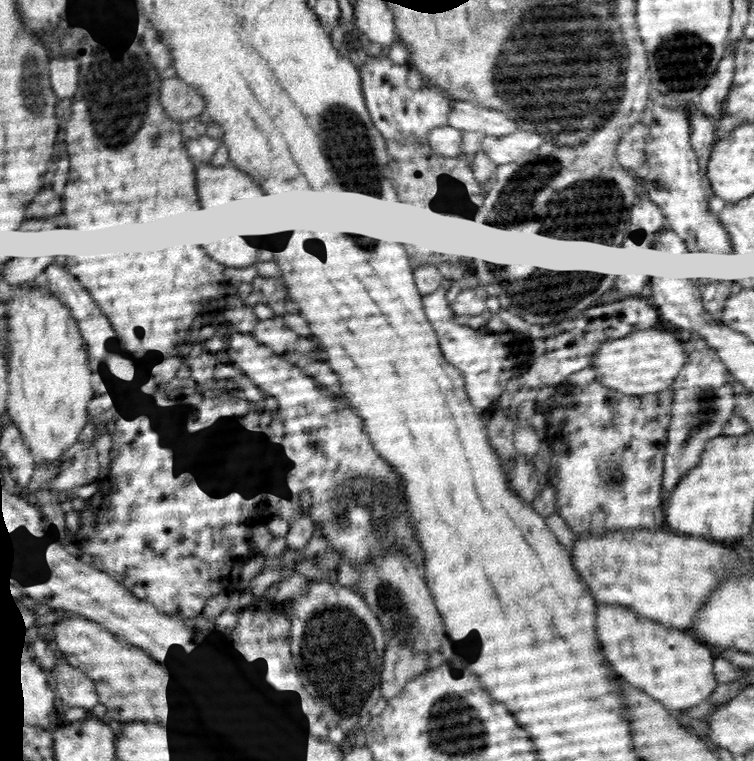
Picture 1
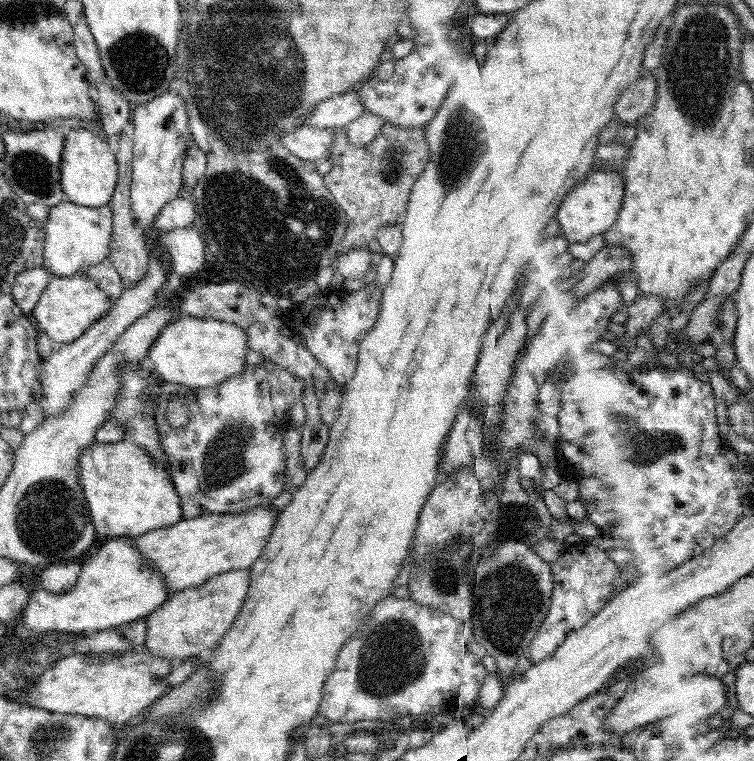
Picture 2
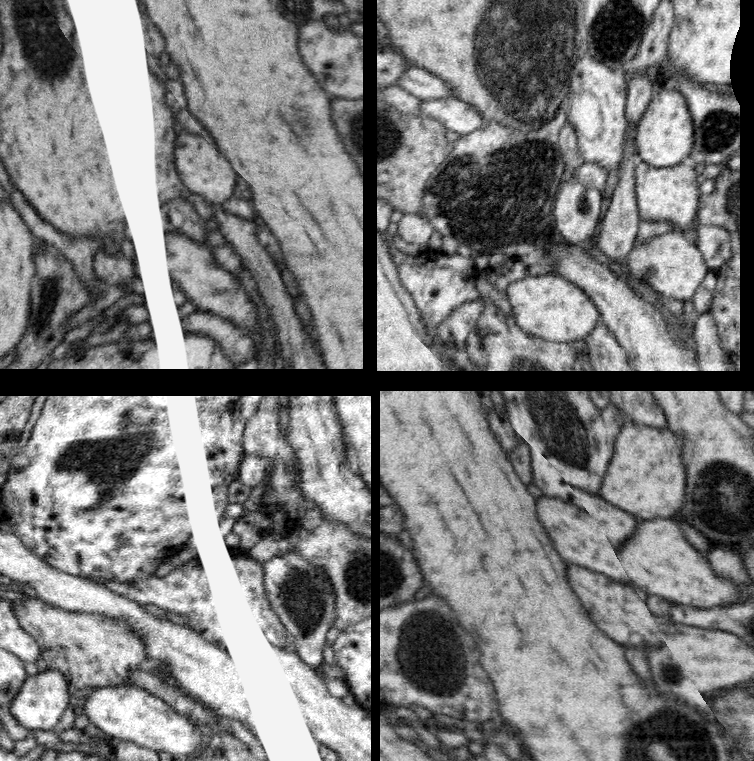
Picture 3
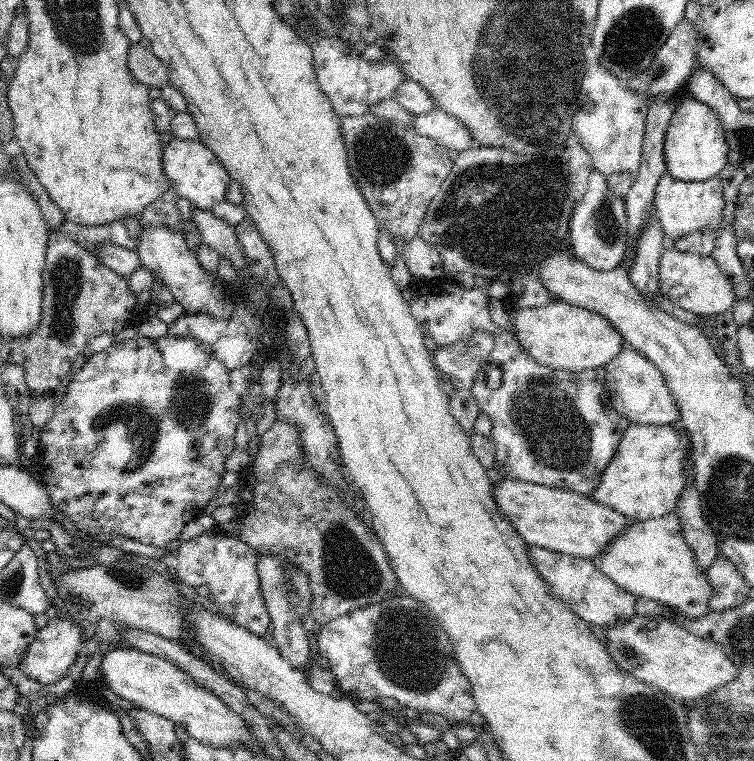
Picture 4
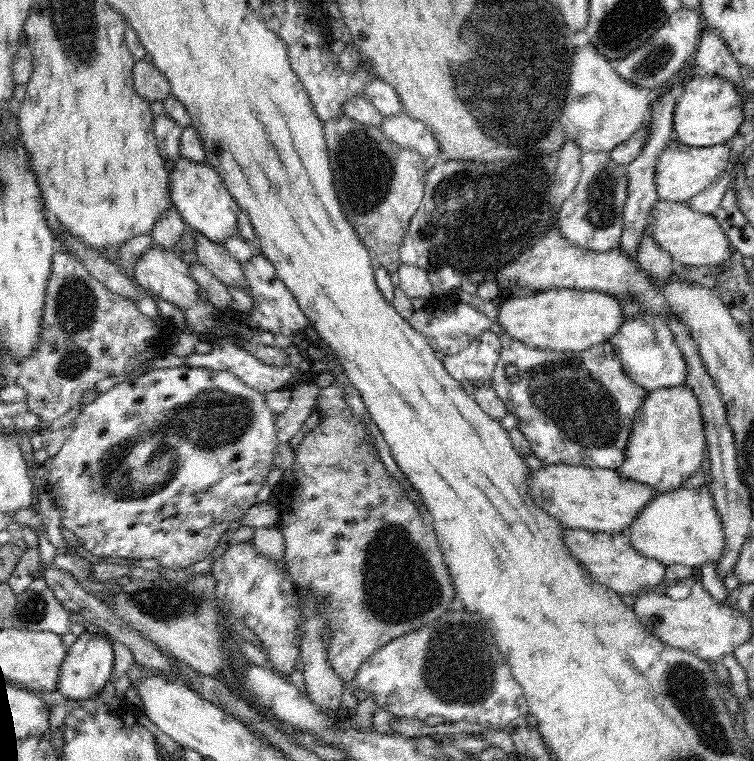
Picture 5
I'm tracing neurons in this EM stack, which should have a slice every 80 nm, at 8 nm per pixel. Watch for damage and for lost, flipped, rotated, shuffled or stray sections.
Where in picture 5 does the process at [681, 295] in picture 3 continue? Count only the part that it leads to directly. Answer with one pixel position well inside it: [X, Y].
[695, 237]

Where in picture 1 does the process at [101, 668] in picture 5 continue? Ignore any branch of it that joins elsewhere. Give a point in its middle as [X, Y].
[87, 746]

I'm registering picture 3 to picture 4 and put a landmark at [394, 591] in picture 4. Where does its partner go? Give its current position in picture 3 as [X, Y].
[423, 593]

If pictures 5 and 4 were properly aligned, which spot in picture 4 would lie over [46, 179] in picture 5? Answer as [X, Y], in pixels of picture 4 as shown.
[37, 148]

